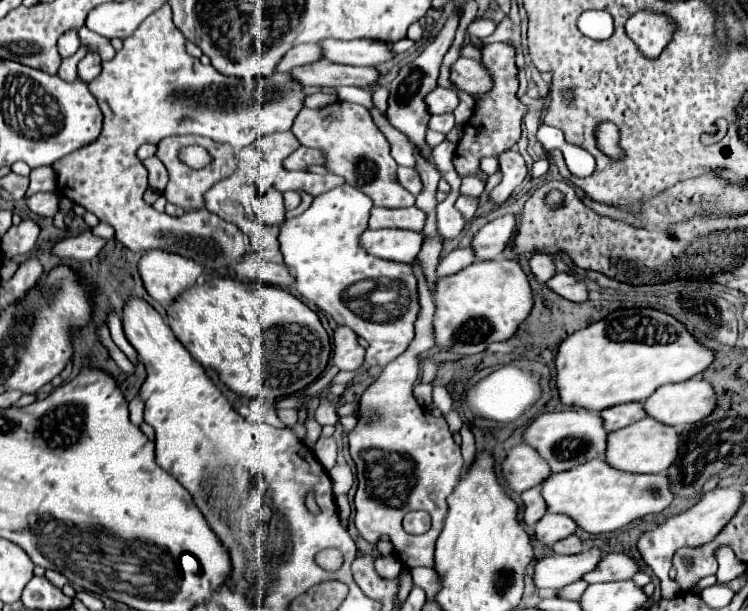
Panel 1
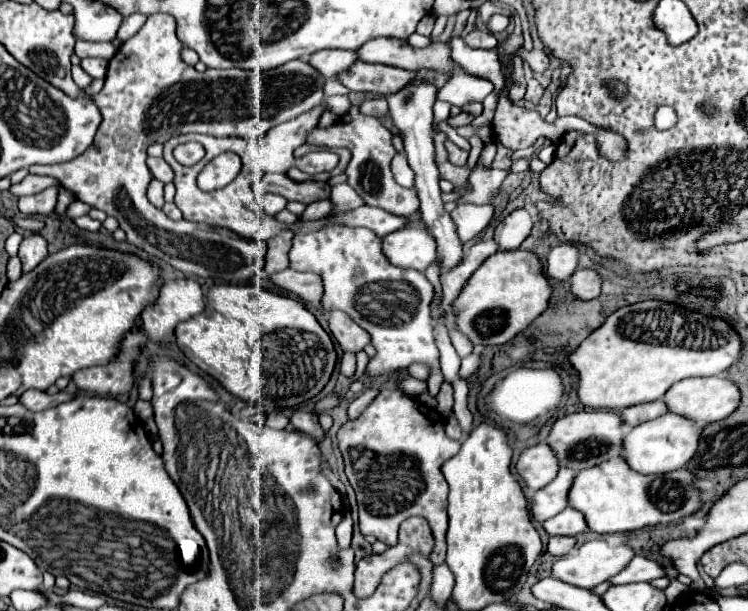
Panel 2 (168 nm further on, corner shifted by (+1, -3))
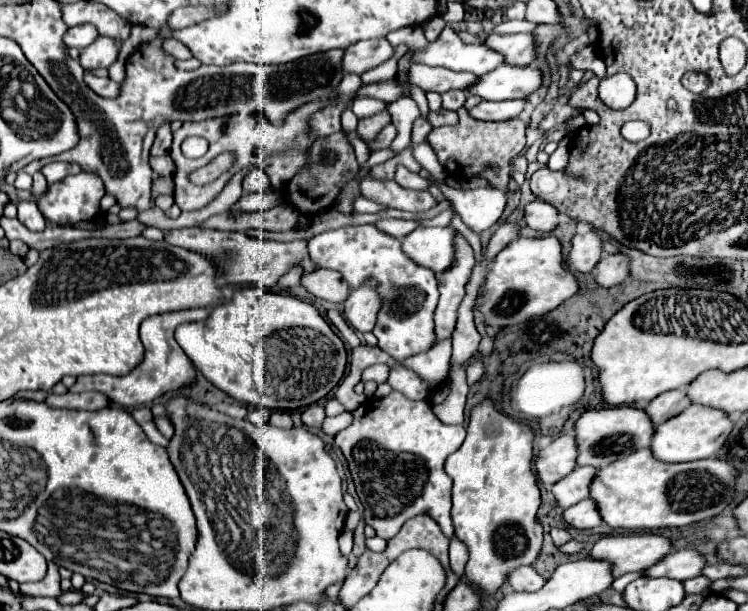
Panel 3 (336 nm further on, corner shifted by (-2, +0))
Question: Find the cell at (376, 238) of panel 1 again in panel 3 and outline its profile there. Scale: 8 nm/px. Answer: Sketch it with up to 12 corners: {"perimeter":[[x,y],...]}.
{"perimeter":[[418,226],[402,252],[434,272],[454,260],[454,230]]}

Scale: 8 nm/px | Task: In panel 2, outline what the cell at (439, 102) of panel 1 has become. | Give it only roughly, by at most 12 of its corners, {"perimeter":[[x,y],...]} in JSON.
{"perimeter":[[455,73],[437,99],[463,107],[483,101],[491,81]]}

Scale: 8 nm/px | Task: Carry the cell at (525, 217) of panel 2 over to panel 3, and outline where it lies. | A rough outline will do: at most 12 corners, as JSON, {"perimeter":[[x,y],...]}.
{"perimeter":[[542,200],[524,208],[522,224],[548,234],[558,212]]}

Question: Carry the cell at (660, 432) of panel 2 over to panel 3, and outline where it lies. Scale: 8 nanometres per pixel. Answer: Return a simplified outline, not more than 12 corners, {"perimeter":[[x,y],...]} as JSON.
{"perimeter":[[690,404],[656,426],[660,462],[702,460],[724,446],[732,422]]}

